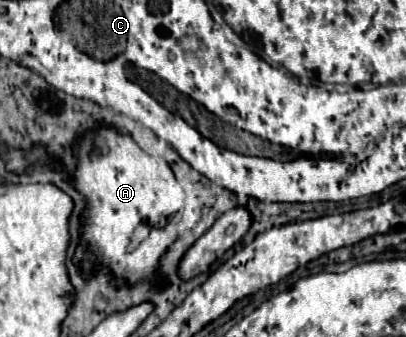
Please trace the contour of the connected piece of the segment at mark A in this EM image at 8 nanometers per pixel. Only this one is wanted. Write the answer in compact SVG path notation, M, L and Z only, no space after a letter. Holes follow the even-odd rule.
M107 127L97 129L95 135L83 137L77 151L79 151L79 157L77 157L79 163L77 163L73 181L75 181L75 187L87 197L89 213L87 213L87 225L83 227L83 243L77 247L73 261L83 261L83 259L93 257L95 261L109 265L117 277L125 277L129 283L135 283L139 279L153 279L157 261L169 245L169 235L151 235L149 233L149 237L143 239L135 249L129 249L129 239L141 221L149 221L153 231L157 231L157 229L165 227L165 219L169 215L173 215L175 211L179 211L183 207L183 189L175 181L171 167L163 159L149 157L135 145L135 141L131 141L129 137L119 135L115 129L107 129ZM91 245L101 247L103 253L99 255L97 251L89 251Z

